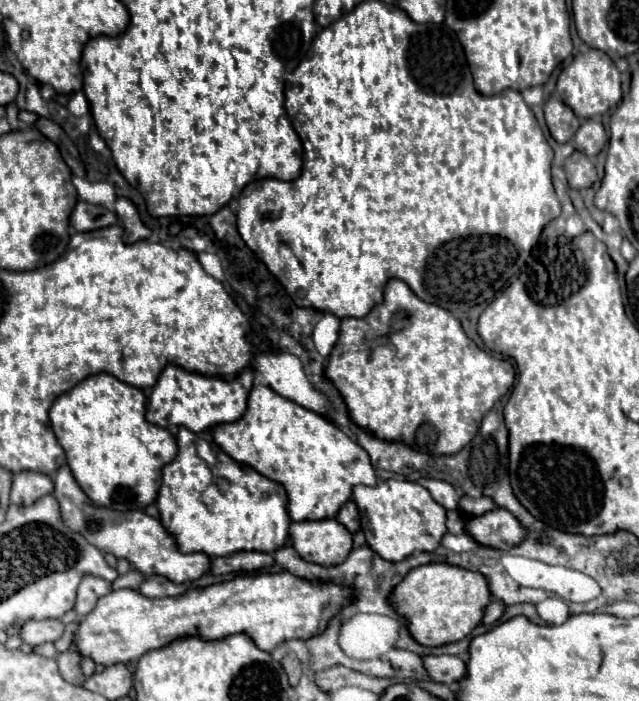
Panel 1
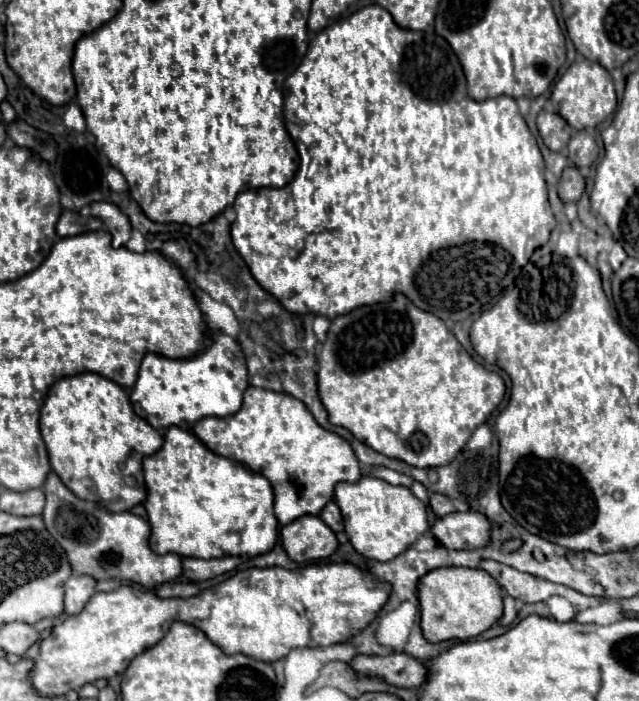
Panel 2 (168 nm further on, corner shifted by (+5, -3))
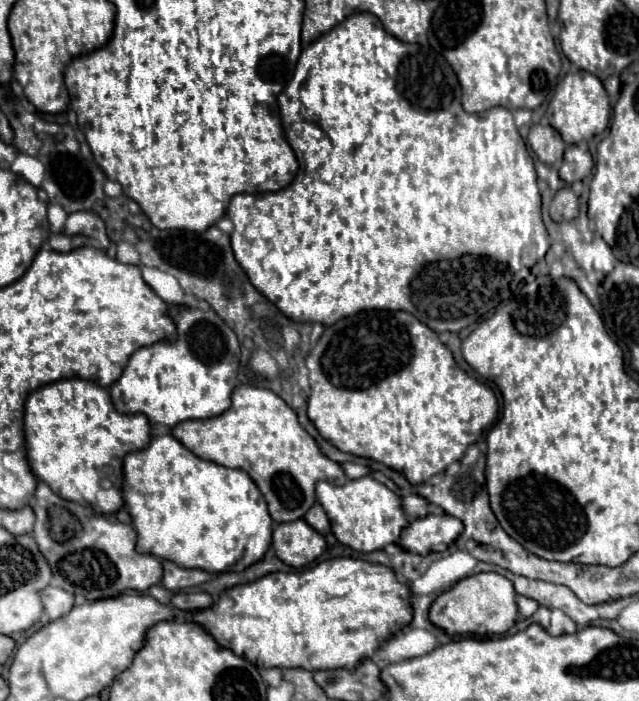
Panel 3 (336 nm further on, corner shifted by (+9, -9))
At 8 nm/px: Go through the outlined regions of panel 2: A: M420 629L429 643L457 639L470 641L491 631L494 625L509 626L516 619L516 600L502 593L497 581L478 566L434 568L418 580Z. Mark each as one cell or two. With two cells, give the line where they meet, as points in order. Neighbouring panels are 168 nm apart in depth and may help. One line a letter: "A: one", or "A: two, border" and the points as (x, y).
A: two, border (502, 593), (502, 613), (497, 623)

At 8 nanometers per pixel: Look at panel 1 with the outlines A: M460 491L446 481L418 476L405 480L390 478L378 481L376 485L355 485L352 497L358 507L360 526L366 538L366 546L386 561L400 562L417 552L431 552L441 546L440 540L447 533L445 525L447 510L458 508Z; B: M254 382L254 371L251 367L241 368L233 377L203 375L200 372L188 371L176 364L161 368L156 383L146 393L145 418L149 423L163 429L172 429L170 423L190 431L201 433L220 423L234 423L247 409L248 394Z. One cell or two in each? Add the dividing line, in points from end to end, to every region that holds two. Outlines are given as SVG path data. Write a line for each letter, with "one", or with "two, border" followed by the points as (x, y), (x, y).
A: two, border (415, 479), (430, 494), (447, 509)
B: one

